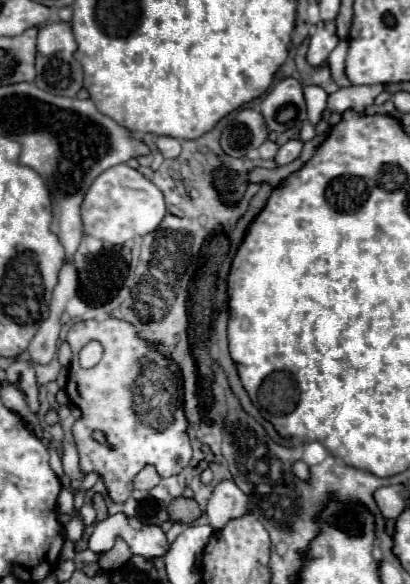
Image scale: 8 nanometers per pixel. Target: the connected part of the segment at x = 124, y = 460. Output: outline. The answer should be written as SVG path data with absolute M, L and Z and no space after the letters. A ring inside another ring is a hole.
M117 318L73 324L67 342L71 344L73 360L69 364L65 392L81 410L81 418L73 426L81 470L97 470L107 488L107 496L117 504L125 504L131 498L133 478L147 464L155 466L161 478L179 474L191 460L179 366L151 350L137 338L129 322ZM91 340L101 342L103 358L95 368L85 370L79 364L79 352ZM93 432L103 432L111 448L99 444Z

